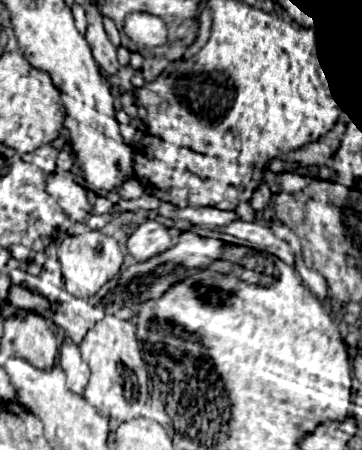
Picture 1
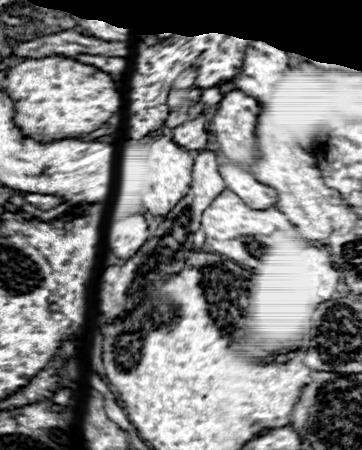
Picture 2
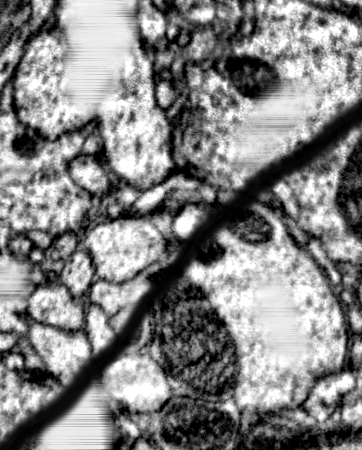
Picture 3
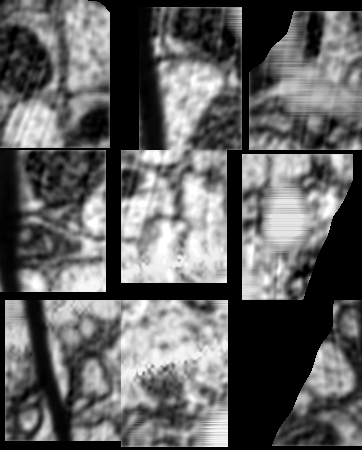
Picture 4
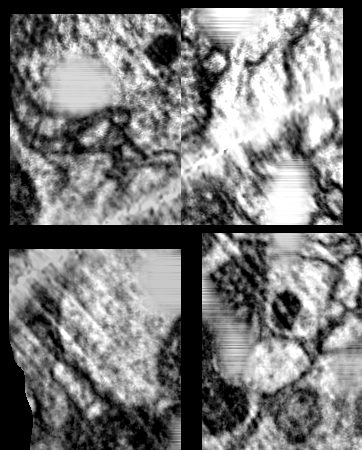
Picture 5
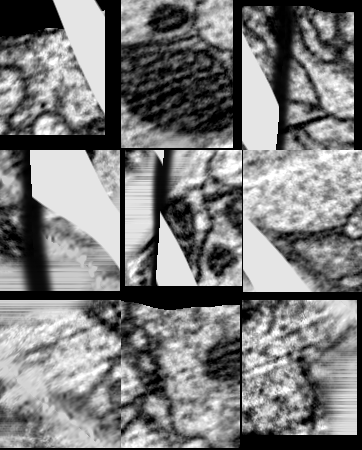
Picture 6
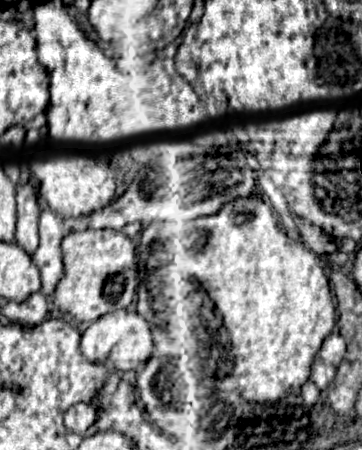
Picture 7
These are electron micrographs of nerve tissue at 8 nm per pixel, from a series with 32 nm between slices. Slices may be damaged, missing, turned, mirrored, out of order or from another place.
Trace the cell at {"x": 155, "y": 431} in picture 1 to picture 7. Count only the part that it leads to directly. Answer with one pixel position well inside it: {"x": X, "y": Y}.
{"x": 119, "y": 340}

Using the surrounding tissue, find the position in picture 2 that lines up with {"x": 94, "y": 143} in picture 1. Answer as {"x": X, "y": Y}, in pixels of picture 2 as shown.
{"x": 81, "y": 165}

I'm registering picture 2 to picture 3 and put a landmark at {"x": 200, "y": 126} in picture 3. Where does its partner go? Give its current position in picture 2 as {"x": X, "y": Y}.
{"x": 74, "y": 233}

